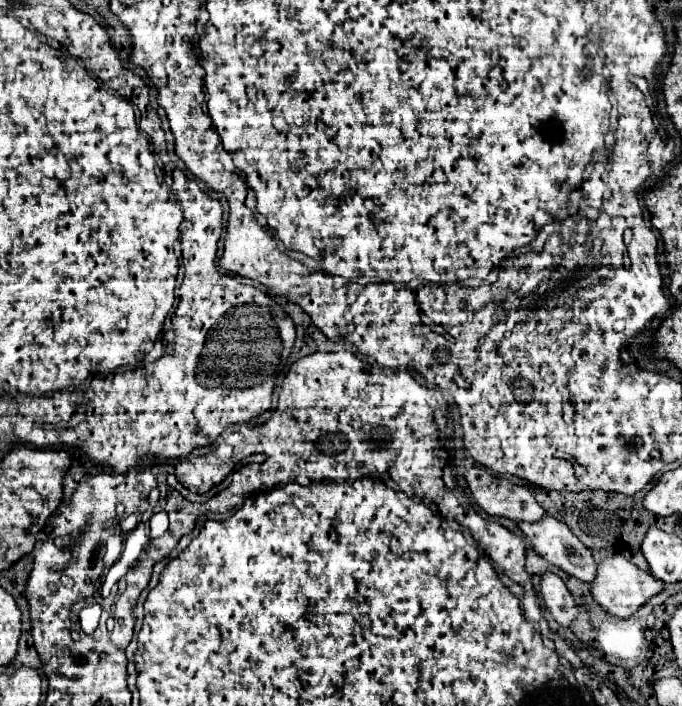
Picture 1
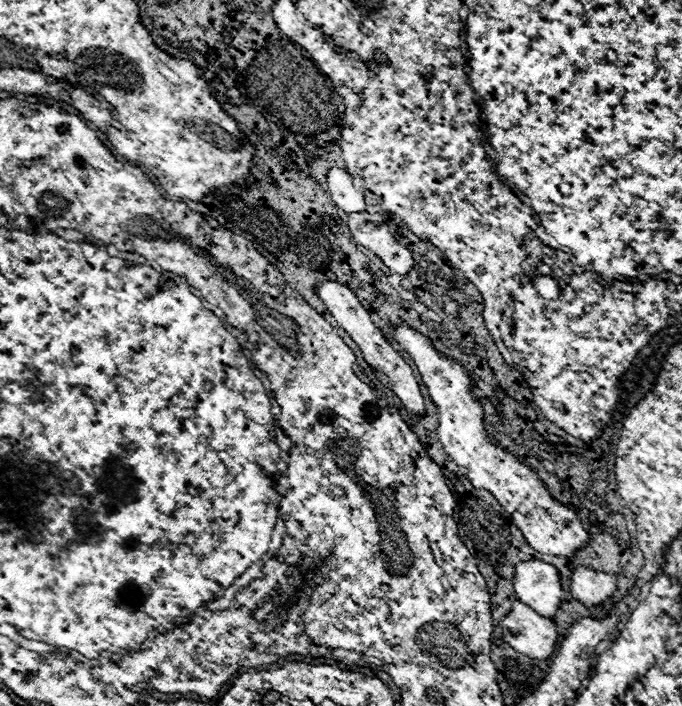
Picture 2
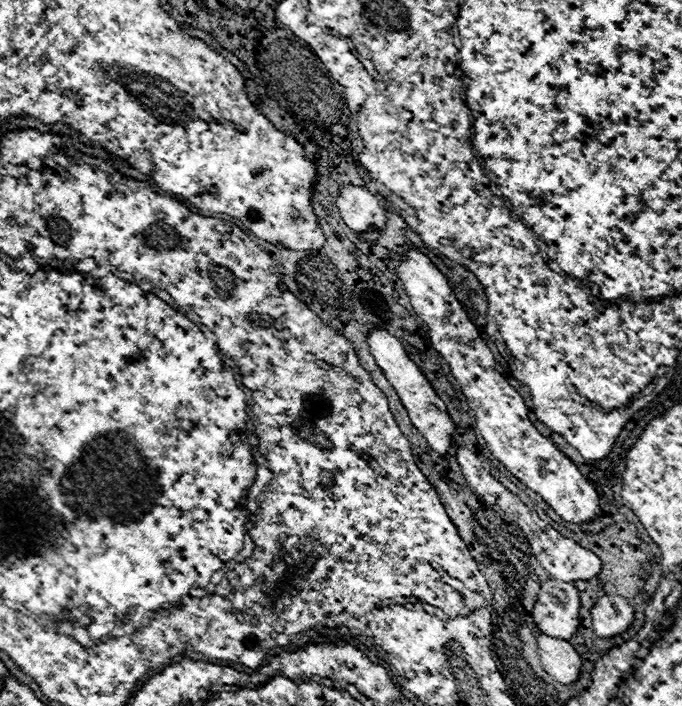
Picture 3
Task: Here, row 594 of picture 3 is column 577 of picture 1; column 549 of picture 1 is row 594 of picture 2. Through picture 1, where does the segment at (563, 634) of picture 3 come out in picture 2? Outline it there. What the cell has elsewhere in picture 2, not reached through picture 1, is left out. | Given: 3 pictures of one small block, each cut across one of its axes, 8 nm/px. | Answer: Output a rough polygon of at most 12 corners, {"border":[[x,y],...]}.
{"border":[[518,562],[516,596],[552,618],[564,594],[558,570]]}

